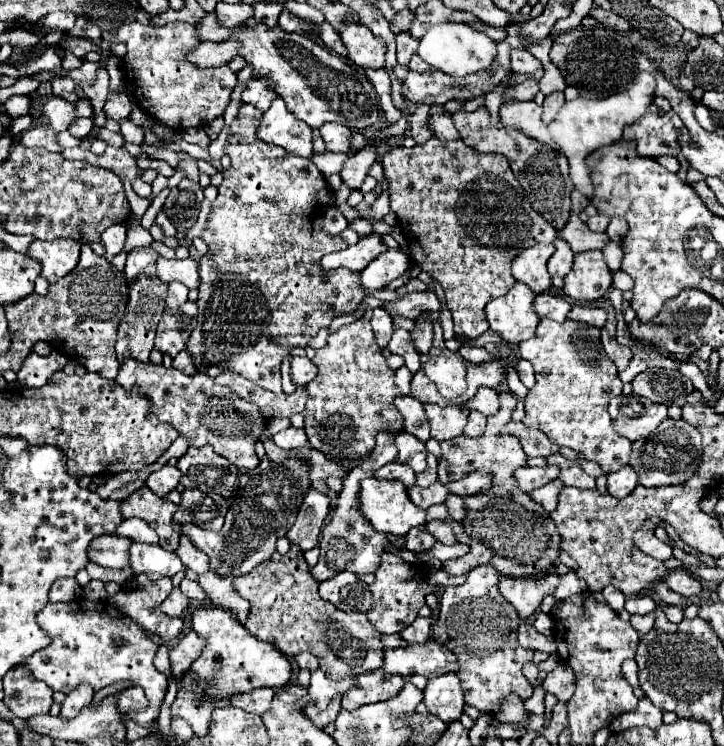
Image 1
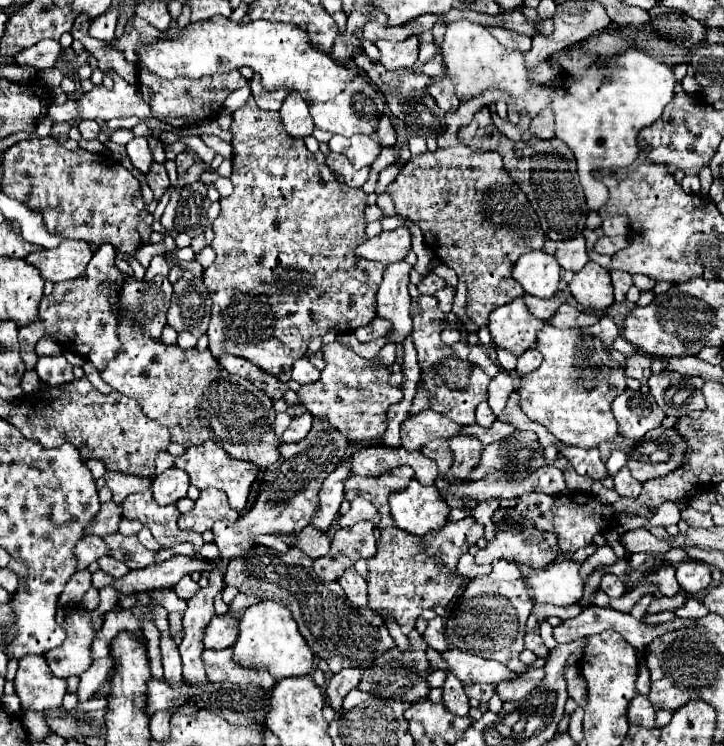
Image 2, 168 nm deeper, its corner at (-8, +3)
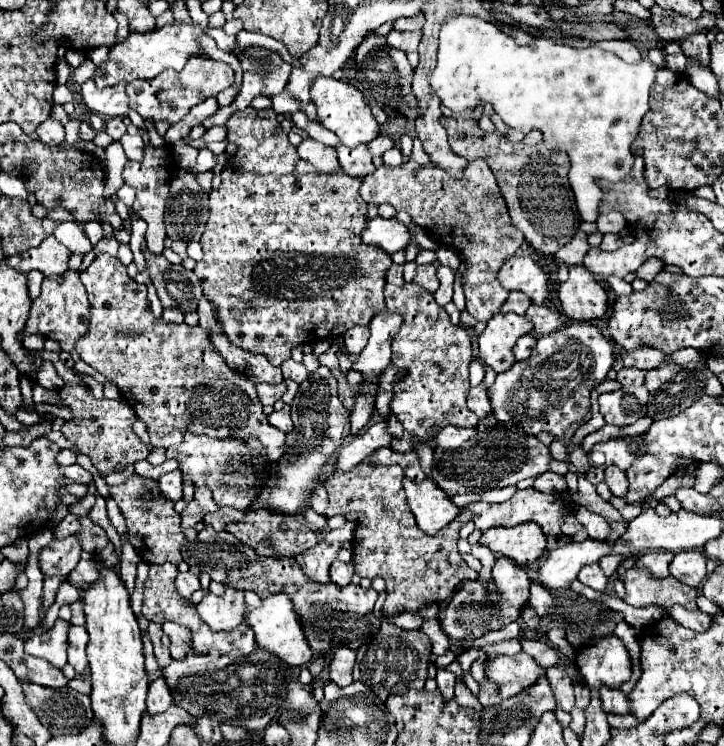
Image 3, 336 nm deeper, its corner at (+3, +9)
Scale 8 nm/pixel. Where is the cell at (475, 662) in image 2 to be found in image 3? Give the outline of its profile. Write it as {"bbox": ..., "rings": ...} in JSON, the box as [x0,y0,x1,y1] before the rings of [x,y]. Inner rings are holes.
{"bbox":[484,651,544,699],"rings":[[[520,651],[518,655],[496,655],[488,657],[484,663],[484,675],[500,687],[502,699],[508,699],[520,693],[524,687],[536,683],[536,679],[544,673],[530,655]]]}

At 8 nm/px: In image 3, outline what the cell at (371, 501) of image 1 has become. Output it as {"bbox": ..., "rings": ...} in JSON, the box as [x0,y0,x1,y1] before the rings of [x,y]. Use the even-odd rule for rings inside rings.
{"bbox":[404,477,460,535],"rings":[[[404,477],[404,489],[408,507],[414,513],[418,527],[428,535],[434,535],[446,527],[460,511],[432,479],[414,483],[412,479]]]}

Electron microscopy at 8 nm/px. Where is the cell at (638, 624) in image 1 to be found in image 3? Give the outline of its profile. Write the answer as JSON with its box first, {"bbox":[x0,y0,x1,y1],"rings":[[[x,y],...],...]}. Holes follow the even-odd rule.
{"bbox":[624,569,698,613],"rings":[[[628,569],[624,575],[624,585],[626,585],[624,601],[632,607],[660,605],[668,613],[670,605],[680,603],[686,609],[698,609],[694,601],[698,589],[680,583],[672,575],[666,579],[654,579],[644,569]]]}

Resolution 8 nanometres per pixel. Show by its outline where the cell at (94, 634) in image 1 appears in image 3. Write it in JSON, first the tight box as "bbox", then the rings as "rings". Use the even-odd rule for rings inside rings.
{"bbox":[24,619,70,669],"rings":[[[56,619],[56,625],[50,631],[46,631],[44,635],[34,635],[24,643],[24,647],[30,655],[42,657],[52,667],[62,669],[66,665],[66,655],[68,655],[68,629],[70,621]]]}

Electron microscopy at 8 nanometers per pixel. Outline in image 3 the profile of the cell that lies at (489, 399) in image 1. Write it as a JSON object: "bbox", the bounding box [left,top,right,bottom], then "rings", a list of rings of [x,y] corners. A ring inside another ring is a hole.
{"bbox":[384,283,478,439],"rings":[[[386,283],[384,297],[390,311],[398,309],[404,315],[404,323],[392,341],[392,363],[404,371],[406,377],[396,383],[390,403],[392,413],[406,431],[420,439],[432,425],[476,427],[478,419],[466,407],[466,393],[470,391],[468,365],[472,361],[472,343],[466,329],[452,325],[444,307],[434,301],[432,293],[420,289],[416,283],[404,283],[400,287]]]}

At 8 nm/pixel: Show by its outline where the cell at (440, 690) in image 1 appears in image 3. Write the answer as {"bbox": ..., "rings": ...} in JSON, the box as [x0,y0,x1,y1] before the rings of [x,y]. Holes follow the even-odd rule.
{"bbox":[436,669,456,701],"rings":[[[438,669],[436,681],[438,681],[438,691],[442,693],[444,701],[450,701],[450,699],[454,697],[454,685],[456,685],[456,677],[454,677],[450,671]]]}

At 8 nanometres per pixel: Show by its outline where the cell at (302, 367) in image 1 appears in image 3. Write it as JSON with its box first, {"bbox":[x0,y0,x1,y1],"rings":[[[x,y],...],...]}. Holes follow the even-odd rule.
{"bbox":[280,359,310,383],"rings":[[[286,359],[286,361],[280,365],[280,369],[282,369],[284,379],[292,379],[292,381],[296,381],[296,383],[306,381],[306,377],[310,375],[310,371],[308,371],[302,363],[296,363],[294,359]]]}

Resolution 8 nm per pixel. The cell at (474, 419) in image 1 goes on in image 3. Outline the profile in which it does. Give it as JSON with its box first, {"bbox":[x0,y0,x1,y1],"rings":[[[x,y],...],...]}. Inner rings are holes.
{"bbox":[468,383,492,419],"rings":[[[480,383],[478,387],[472,387],[468,391],[468,409],[474,411],[478,415],[478,419],[484,419],[492,411],[484,383]]]}

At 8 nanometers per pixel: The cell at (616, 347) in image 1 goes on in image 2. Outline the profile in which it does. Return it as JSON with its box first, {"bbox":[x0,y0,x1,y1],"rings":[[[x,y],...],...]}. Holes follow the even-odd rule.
{"bbox":[627,353,651,385],"rings":[[[637,353],[627,359],[627,377],[637,379],[641,385],[647,385],[647,379],[651,377],[651,357]]]}

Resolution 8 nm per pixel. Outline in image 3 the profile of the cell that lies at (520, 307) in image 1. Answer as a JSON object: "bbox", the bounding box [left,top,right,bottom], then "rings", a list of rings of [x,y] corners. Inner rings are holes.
{"bbox":[478,313,532,373],"rings":[[[494,313],[486,323],[486,329],[478,337],[480,361],[492,367],[496,373],[506,371],[514,363],[512,347],[516,341],[532,331],[532,323],[516,313]]]}

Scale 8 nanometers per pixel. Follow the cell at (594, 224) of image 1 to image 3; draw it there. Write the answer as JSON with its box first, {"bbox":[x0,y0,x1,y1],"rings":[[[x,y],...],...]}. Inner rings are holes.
{"bbox":[596,211,626,233],"rings":[[[610,211],[606,215],[600,215],[596,225],[598,225],[600,233],[620,233],[626,227],[626,219],[618,211]]]}

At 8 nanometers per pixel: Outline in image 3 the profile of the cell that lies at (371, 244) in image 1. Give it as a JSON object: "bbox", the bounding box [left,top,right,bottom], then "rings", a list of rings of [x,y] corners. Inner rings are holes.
{"bbox":[362,217,412,255],"rings":[[[374,217],[368,227],[362,231],[362,241],[366,245],[378,245],[388,255],[402,251],[410,243],[412,235],[408,233],[406,225],[396,219],[382,219]]]}

